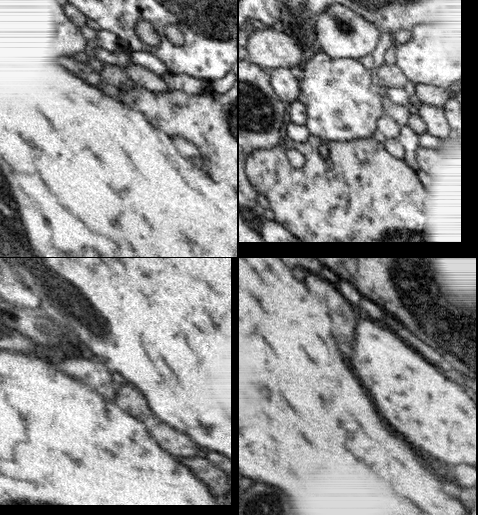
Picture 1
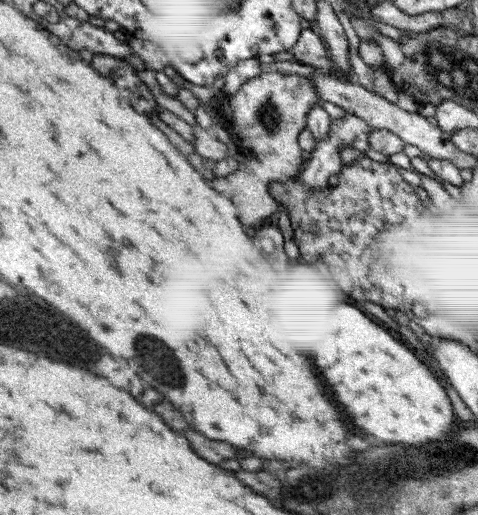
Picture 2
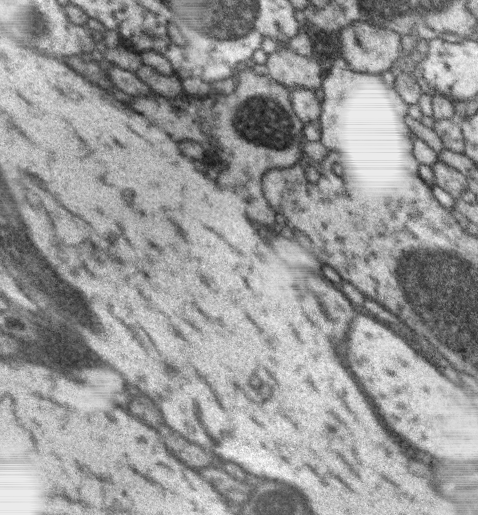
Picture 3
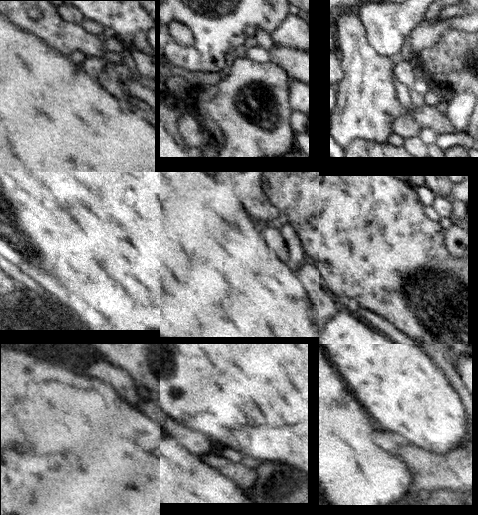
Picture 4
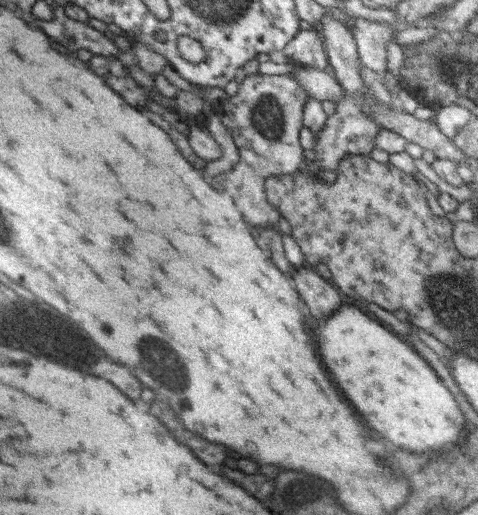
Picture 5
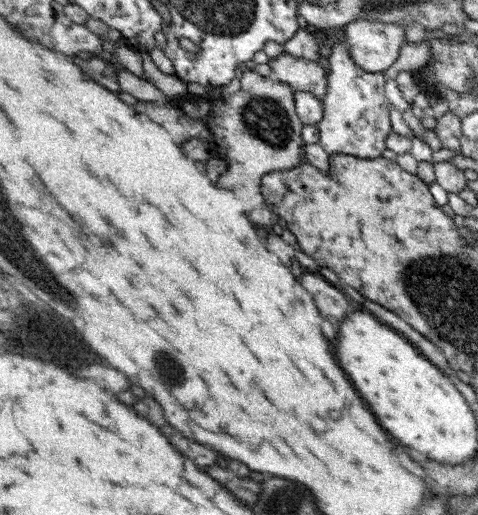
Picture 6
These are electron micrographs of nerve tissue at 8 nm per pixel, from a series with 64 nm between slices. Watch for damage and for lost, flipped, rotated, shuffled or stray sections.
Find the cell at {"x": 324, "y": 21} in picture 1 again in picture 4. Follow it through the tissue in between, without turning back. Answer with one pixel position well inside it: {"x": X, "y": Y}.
{"x": 388, "y": 26}

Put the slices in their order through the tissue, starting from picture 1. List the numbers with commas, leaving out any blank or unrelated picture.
1, 3, 6, 4, 5, 2

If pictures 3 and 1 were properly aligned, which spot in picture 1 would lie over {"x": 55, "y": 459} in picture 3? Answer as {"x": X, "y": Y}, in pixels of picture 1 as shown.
{"x": 47, "y": 449}

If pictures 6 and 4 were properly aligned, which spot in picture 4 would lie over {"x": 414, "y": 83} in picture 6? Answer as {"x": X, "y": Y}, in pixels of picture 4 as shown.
{"x": 425, "y": 68}

